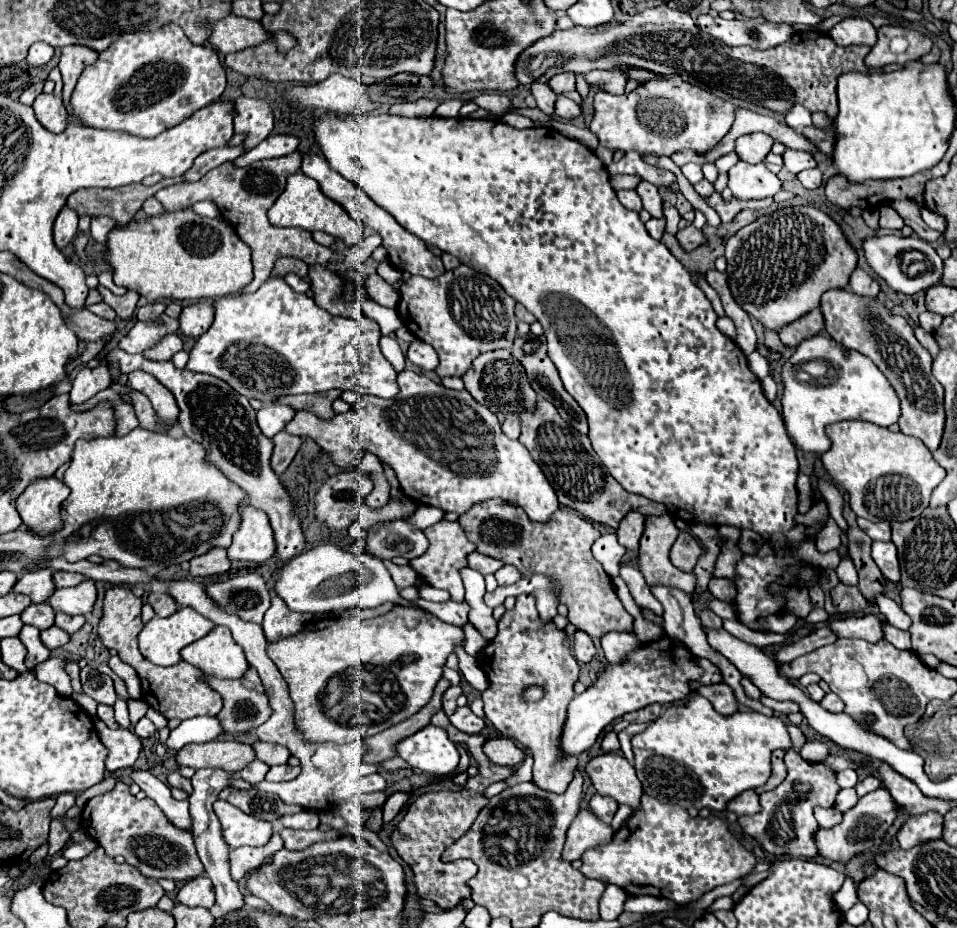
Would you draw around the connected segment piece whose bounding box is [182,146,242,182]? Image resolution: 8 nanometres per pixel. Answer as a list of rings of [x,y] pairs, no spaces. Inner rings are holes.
[[[224,146],[224,148],[208,150],[208,152],[200,154],[200,156],[194,160],[192,168],[190,168],[188,172],[184,172],[182,178],[184,178],[186,182],[196,182],[196,180],[200,180],[208,170],[212,170],[212,168],[216,168],[216,166],[228,162],[228,160],[236,160],[240,154],[242,154],[242,148],[240,148],[240,146],[234,146],[234,148]]]

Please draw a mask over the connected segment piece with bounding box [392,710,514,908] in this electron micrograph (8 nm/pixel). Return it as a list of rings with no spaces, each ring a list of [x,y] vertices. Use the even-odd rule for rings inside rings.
[[[442,710],[432,716],[432,724],[444,728],[452,742],[460,742],[464,746],[468,744],[468,752],[480,762],[478,774],[468,778],[464,790],[430,791],[418,796],[410,804],[404,820],[398,824],[398,830],[392,834],[392,842],[398,850],[398,854],[402,856],[402,860],[410,864],[410,868],[414,872],[414,882],[416,882],[418,894],[422,898],[434,900],[440,908],[452,908],[452,906],[458,904],[460,898],[470,896],[468,880],[476,875],[478,867],[472,861],[467,860],[445,863],[442,861],[442,854],[450,844],[454,844],[460,836],[464,836],[470,830],[470,826],[474,824],[478,812],[488,804],[488,800],[482,796],[484,788],[498,782],[498,780],[508,778],[514,772],[514,768],[496,766],[490,760],[486,760],[486,756],[482,752],[482,744],[488,740],[488,736],[478,736],[478,734],[468,736],[468,734],[460,732],[458,728],[454,728],[450,724],[448,716]]]

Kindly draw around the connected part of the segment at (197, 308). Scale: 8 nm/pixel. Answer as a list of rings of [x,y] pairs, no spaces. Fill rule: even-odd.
[[[194,302],[182,310],[178,318],[180,324],[178,330],[184,336],[198,338],[212,326],[212,320],[214,320],[214,306],[208,302]]]

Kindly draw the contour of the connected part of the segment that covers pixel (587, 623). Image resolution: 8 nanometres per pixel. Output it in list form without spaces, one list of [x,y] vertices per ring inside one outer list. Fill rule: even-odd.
[[[486,500],[472,506],[458,518],[458,522],[466,532],[466,538],[476,544],[476,552],[516,566],[522,576],[542,574],[560,584],[558,600],[568,606],[568,620],[578,630],[584,630],[592,638],[602,638],[612,630],[634,632],[634,618],[624,610],[610,576],[590,552],[600,530],[586,518],[560,508],[548,524],[540,524],[530,520],[522,508],[504,500]]]

